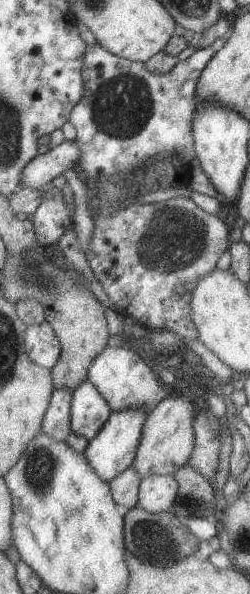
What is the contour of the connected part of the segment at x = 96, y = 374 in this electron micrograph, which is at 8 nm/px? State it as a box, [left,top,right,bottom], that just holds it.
[88,346,169,414]

